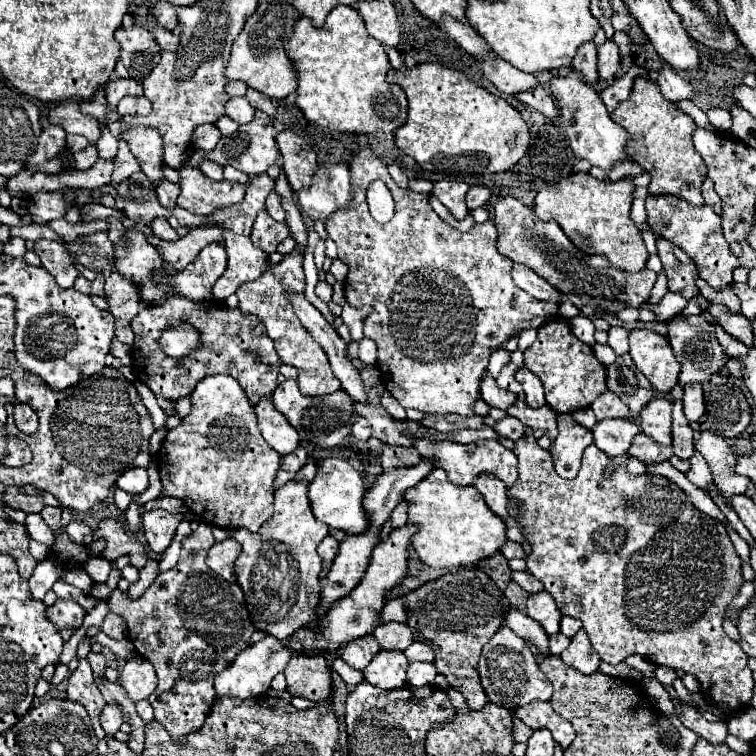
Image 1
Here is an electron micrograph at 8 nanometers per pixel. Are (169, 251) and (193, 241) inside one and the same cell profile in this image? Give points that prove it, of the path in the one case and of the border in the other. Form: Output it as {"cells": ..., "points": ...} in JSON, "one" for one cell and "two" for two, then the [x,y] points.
{"cells":"one","points":[[181,249]]}

